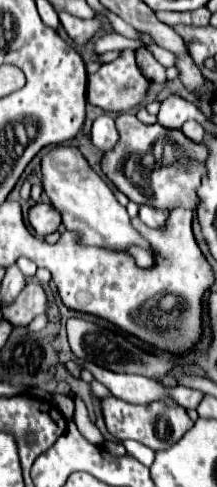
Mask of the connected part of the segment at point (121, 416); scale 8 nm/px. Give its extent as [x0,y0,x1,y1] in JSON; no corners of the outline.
[101,397,193,451]

